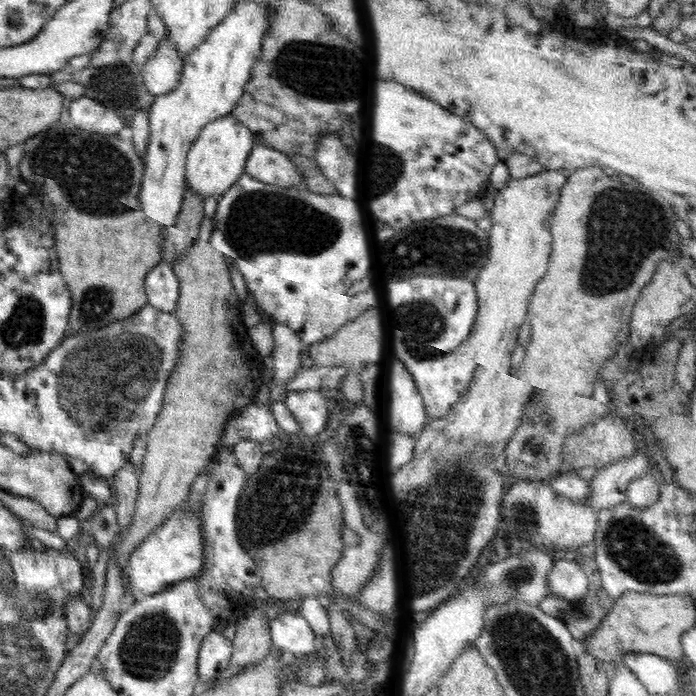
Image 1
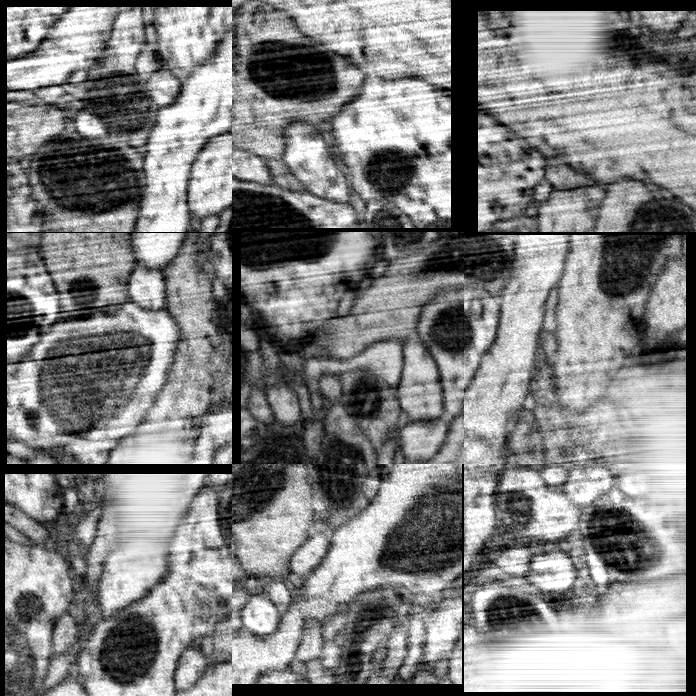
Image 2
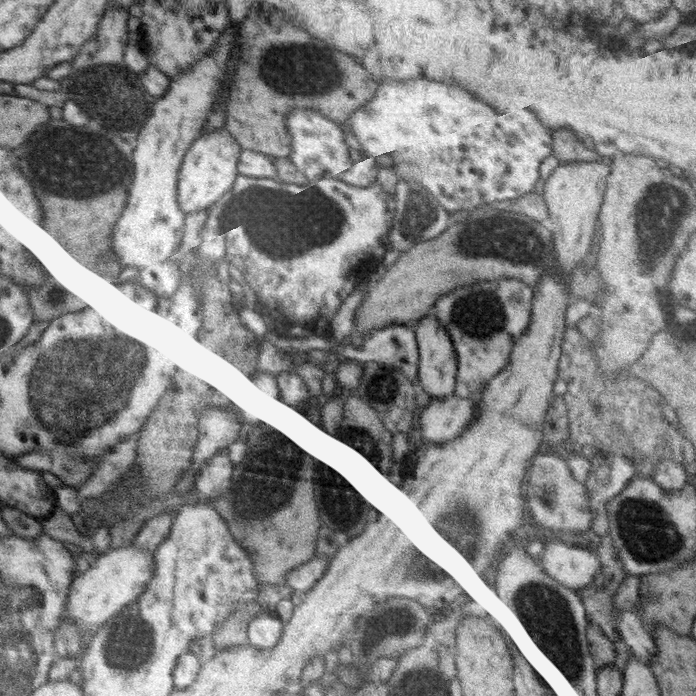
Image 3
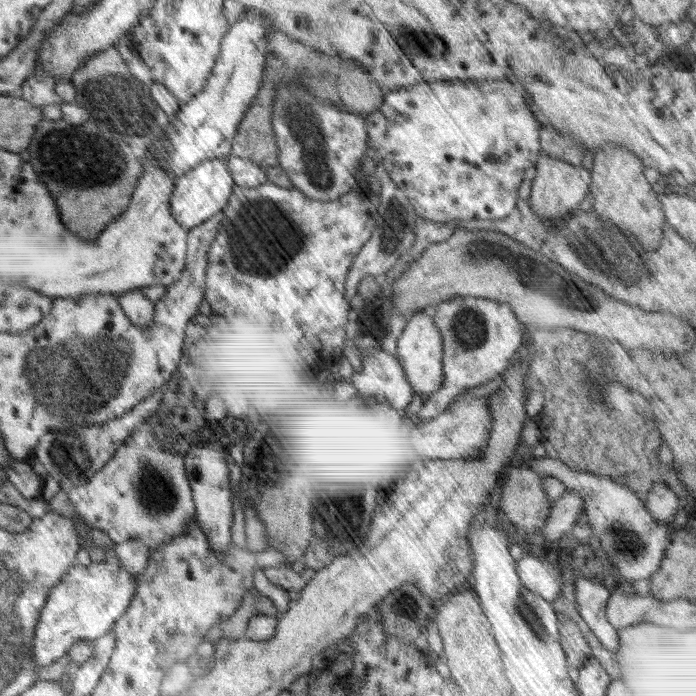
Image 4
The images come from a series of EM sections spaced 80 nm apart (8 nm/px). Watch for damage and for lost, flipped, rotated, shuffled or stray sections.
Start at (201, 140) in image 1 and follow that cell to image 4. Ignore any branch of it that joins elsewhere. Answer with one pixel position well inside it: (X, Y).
(202, 193)

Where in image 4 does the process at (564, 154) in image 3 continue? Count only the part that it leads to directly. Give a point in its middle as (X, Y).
(554, 144)

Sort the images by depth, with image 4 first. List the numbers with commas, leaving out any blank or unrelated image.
4, 3, 2, 1

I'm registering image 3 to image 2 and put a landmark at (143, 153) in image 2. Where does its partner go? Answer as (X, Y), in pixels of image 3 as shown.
(133, 142)

